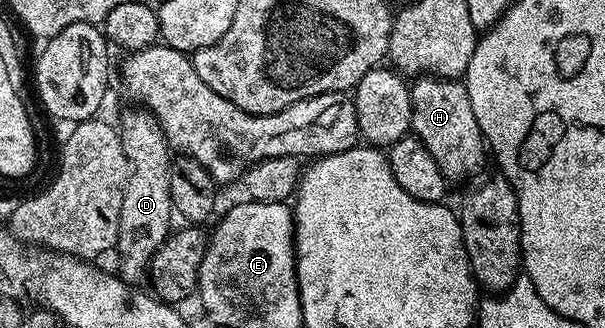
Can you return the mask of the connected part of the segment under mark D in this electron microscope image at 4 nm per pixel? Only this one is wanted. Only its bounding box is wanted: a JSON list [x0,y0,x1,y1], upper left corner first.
[115,107,175,283]

